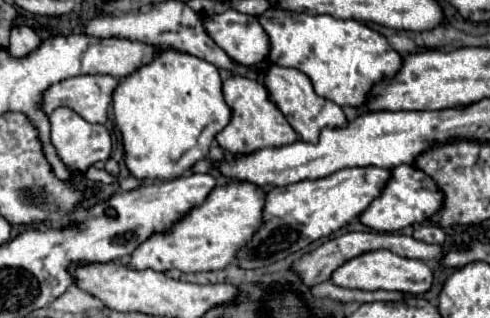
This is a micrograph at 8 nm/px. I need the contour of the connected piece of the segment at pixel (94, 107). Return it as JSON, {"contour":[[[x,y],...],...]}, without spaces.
{"contour":[[[81,75],[59,81],[43,91],[41,107],[45,115],[51,115],[57,107],[71,107],[77,115],[89,123],[105,123],[117,79],[109,75]]]}

